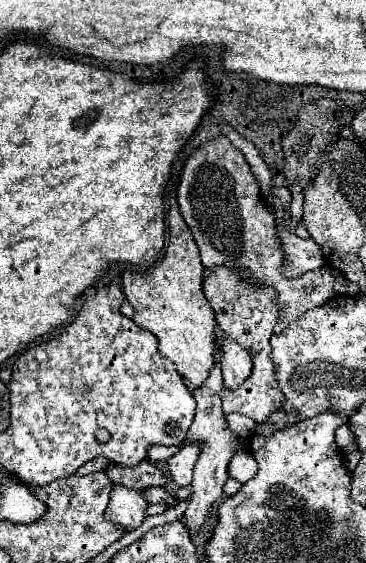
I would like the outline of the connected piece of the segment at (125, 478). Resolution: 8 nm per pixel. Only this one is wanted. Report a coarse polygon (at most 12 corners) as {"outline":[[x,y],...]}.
{"outline":[[150,461],[138,467],[110,464],[112,483],[146,489],[166,483],[164,473]]}

